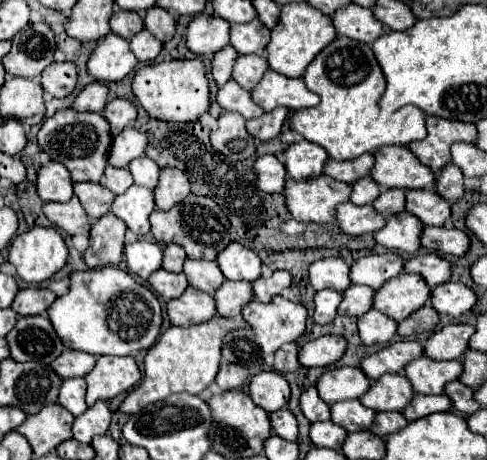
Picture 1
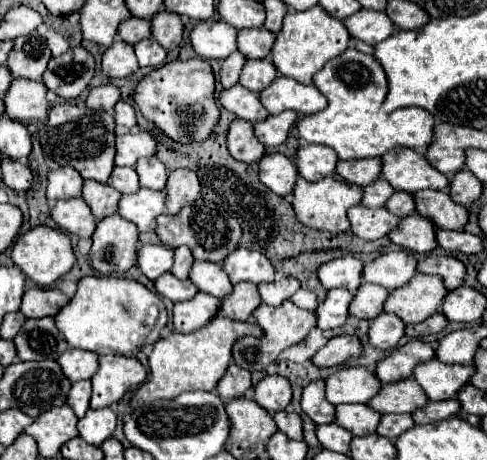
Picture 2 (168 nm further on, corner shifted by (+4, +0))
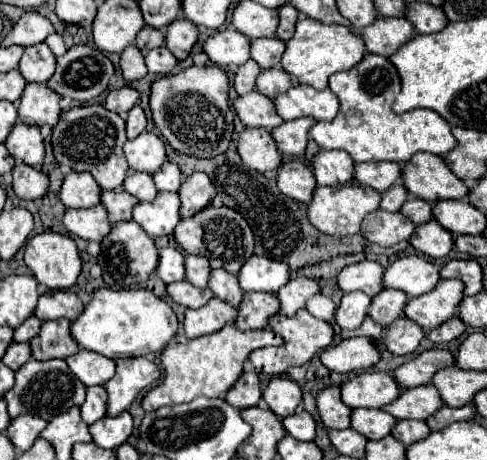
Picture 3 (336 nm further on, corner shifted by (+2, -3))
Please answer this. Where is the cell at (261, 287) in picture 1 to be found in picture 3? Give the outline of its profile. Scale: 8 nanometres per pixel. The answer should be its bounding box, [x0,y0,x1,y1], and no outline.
[276,276,320,316]

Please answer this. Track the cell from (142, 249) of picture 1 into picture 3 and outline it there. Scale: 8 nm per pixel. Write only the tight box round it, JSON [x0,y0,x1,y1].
[156,248,186,282]

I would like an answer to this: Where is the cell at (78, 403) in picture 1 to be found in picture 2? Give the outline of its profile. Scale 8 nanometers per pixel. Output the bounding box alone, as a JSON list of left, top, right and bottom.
[66,381,90,417]

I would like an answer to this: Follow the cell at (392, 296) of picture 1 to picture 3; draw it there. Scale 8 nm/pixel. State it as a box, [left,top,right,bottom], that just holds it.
[404,280,464,330]

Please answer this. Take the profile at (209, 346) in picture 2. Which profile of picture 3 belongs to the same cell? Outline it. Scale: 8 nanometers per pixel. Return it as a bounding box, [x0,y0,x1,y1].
[142,326,284,412]

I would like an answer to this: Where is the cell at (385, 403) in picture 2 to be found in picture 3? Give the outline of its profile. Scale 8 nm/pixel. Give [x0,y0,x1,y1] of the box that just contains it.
[382,384,444,420]

